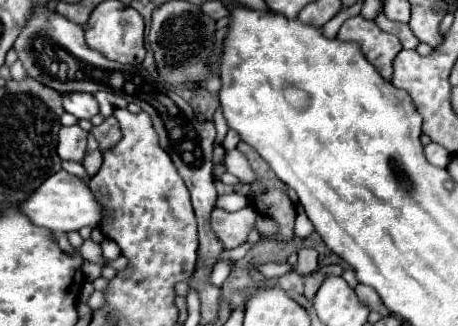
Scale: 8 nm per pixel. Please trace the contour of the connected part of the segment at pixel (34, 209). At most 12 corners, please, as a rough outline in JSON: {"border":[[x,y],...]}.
{"border":[[66,170],[20,204],[54,234],[98,226],[102,208]]}

